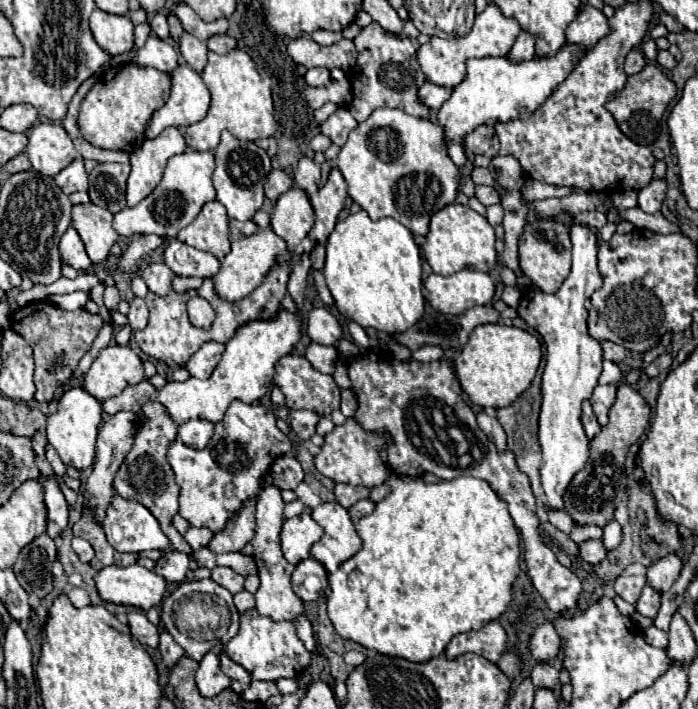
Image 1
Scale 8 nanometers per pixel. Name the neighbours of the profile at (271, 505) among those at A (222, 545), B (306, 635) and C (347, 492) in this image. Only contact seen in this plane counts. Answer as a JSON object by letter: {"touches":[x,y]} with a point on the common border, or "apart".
{"A":{"touches":[254,520]},"B":{"touches":[297,615]},"C":"apart"}

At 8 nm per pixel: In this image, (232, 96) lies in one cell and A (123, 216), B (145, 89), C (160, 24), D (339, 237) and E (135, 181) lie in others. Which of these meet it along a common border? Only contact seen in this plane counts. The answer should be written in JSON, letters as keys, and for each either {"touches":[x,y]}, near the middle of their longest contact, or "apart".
{"A":{"touches":[200,150]},"B":"apart","C":"apart","D":"apart","E":{"touches":[184,139]}}

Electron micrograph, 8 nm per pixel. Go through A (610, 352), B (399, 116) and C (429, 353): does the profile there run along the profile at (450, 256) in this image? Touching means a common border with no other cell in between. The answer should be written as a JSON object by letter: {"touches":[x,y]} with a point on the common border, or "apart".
{"A":"apart","B":{"touches":[435,213]},"C":"apart"}

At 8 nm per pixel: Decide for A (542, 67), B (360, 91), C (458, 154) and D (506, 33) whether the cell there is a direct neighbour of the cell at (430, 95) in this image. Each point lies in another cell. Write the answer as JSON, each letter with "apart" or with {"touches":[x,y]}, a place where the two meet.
{"A":{"touches":[443,102]},"B":{"touches":[419,98]},"C":"apart","D":{"touches":[438,85]}}

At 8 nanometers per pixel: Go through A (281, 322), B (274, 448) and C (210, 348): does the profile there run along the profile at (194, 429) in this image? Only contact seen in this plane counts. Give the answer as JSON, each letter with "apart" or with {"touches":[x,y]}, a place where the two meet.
{"A":{"touches":[199,419]},"B":{"touches":[196,447]},"C":"apart"}

